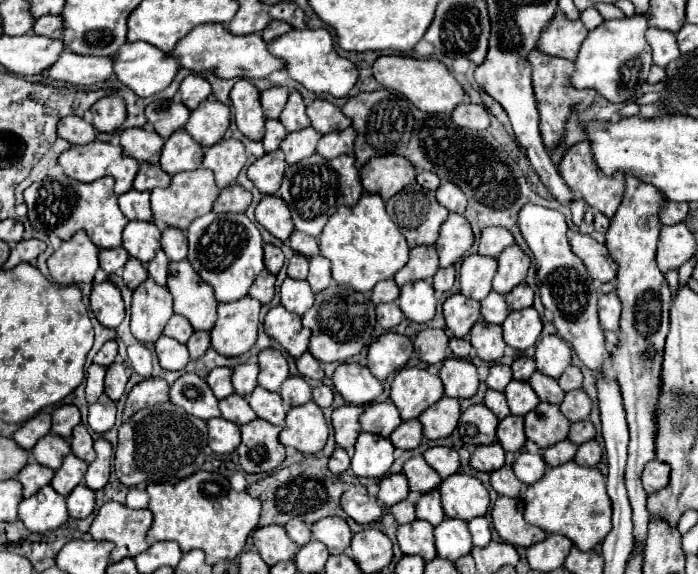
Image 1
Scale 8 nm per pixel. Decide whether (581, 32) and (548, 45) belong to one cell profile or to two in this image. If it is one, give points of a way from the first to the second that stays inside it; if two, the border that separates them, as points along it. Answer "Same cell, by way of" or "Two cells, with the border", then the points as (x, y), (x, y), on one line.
Same cell, by way of (565, 38)

